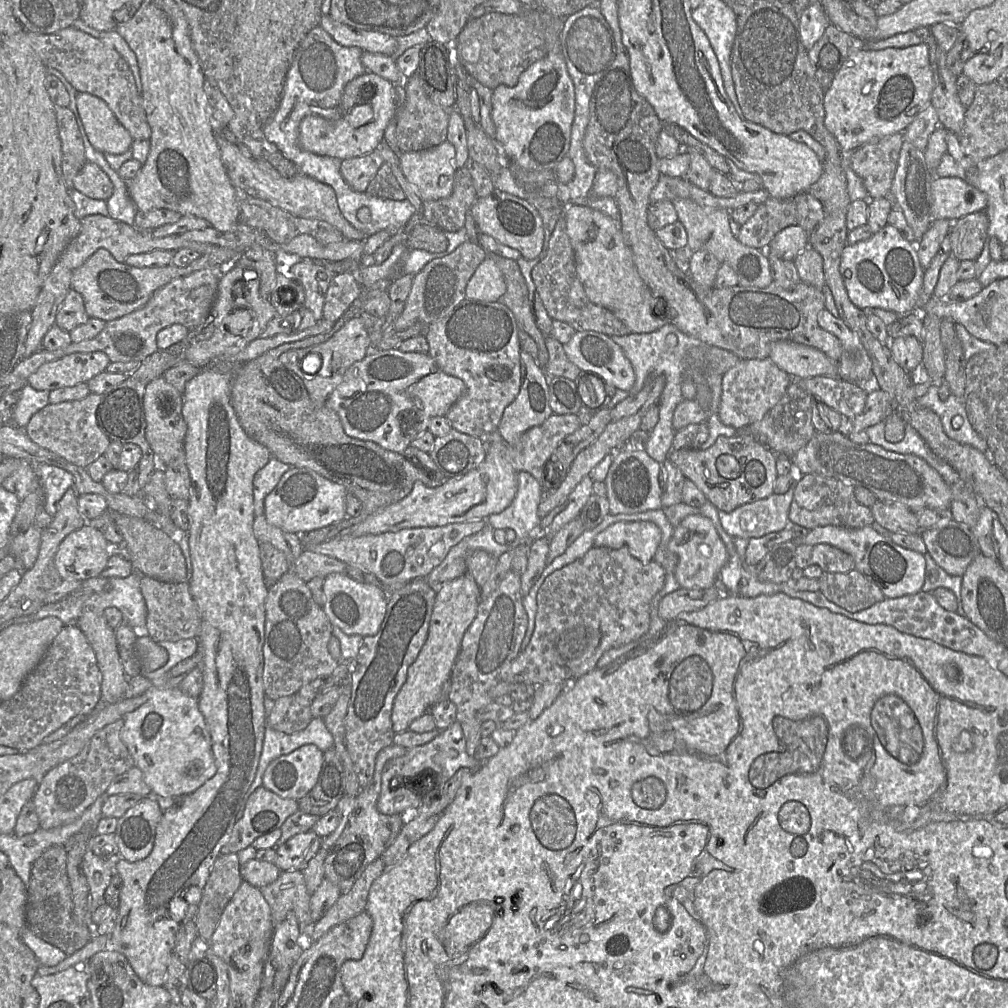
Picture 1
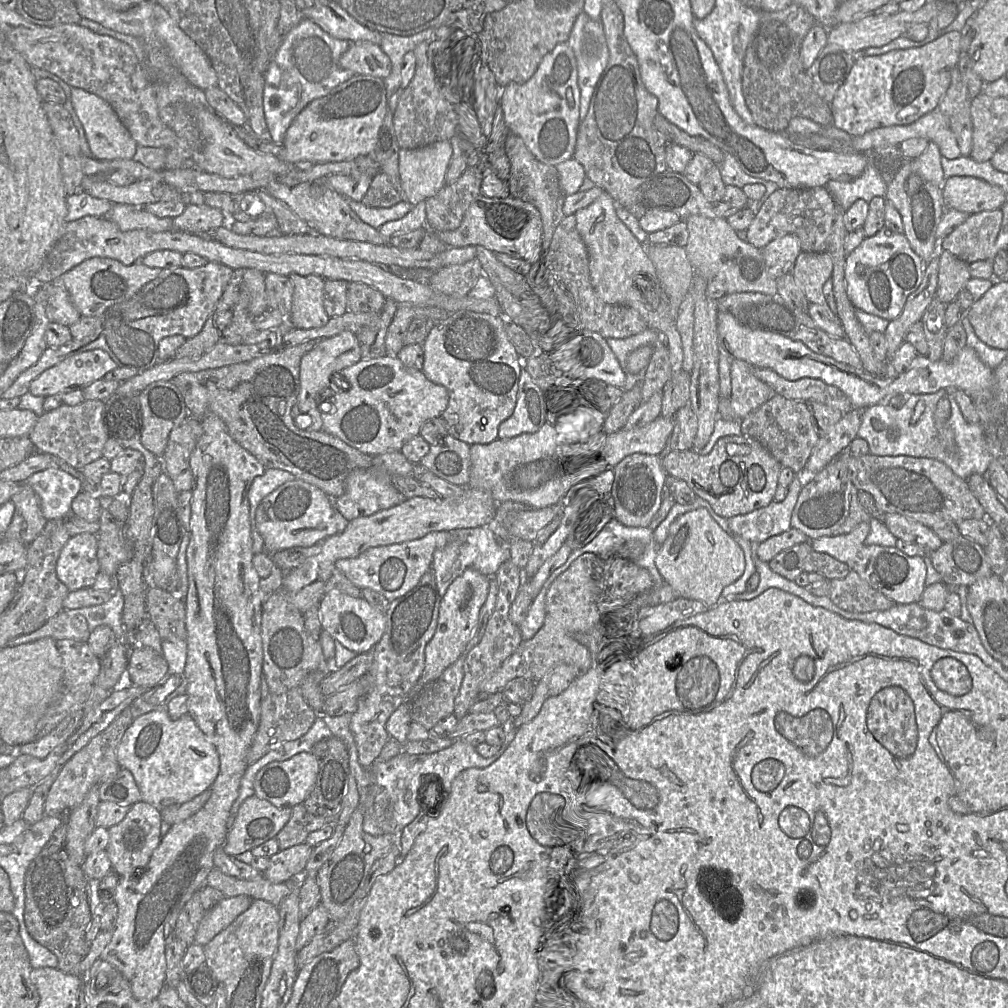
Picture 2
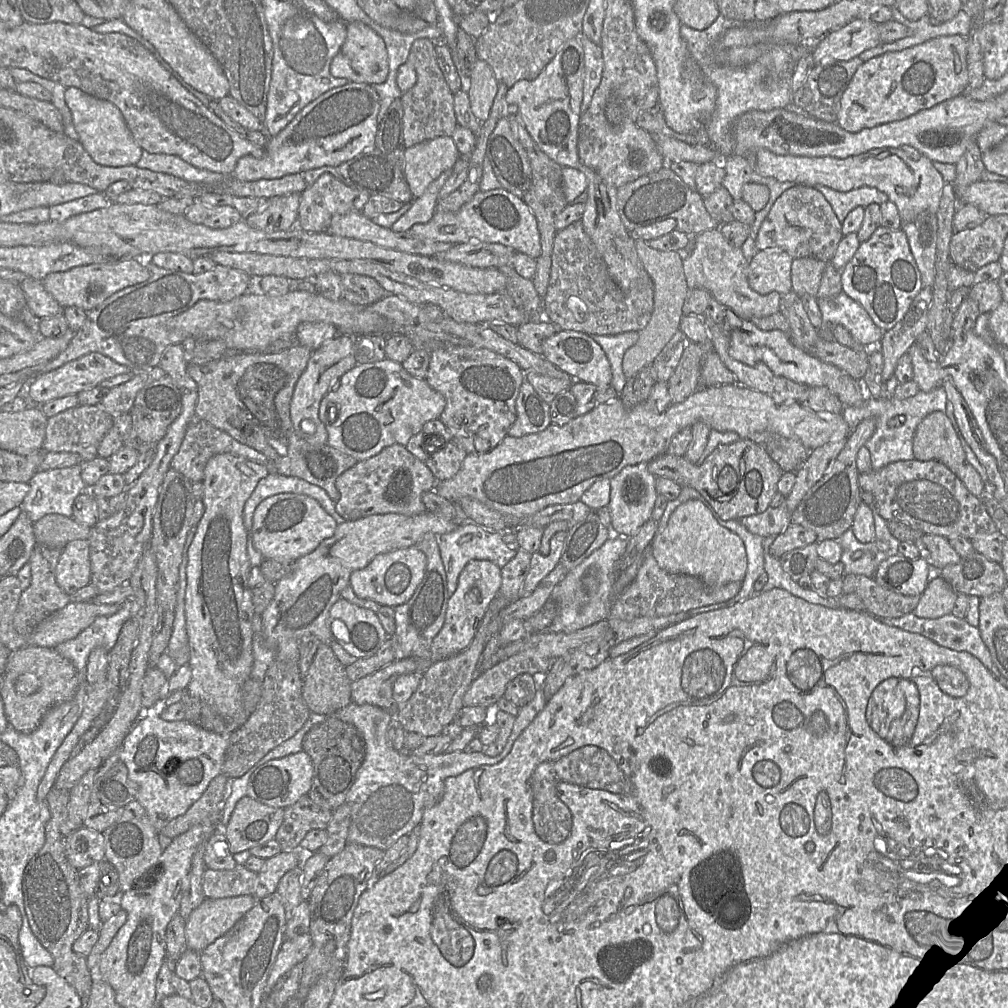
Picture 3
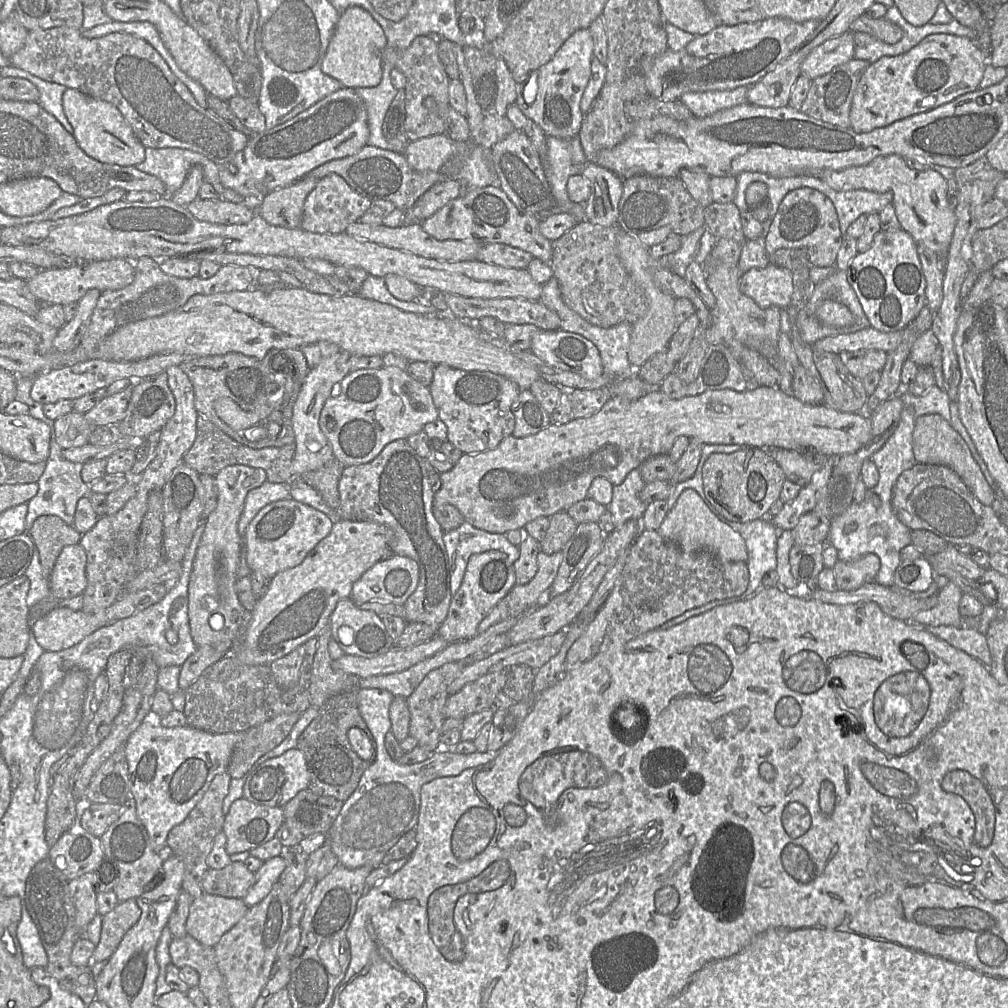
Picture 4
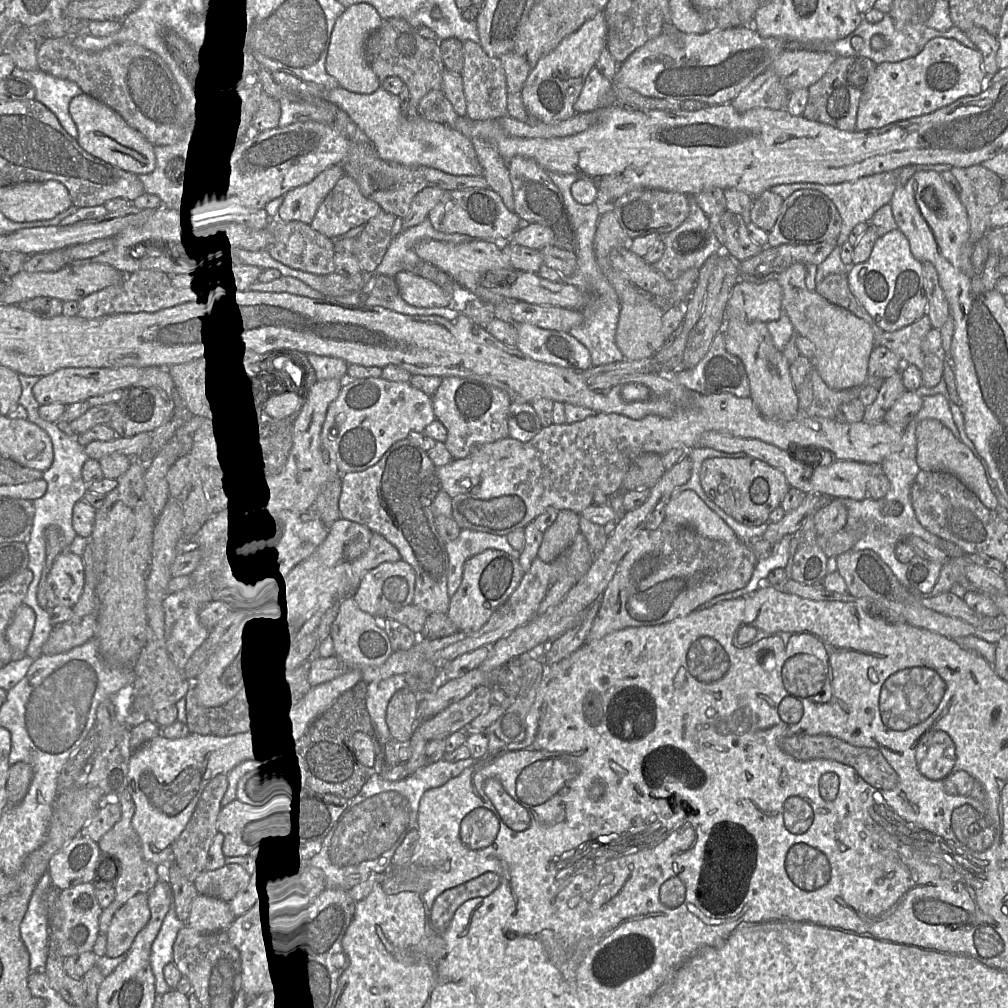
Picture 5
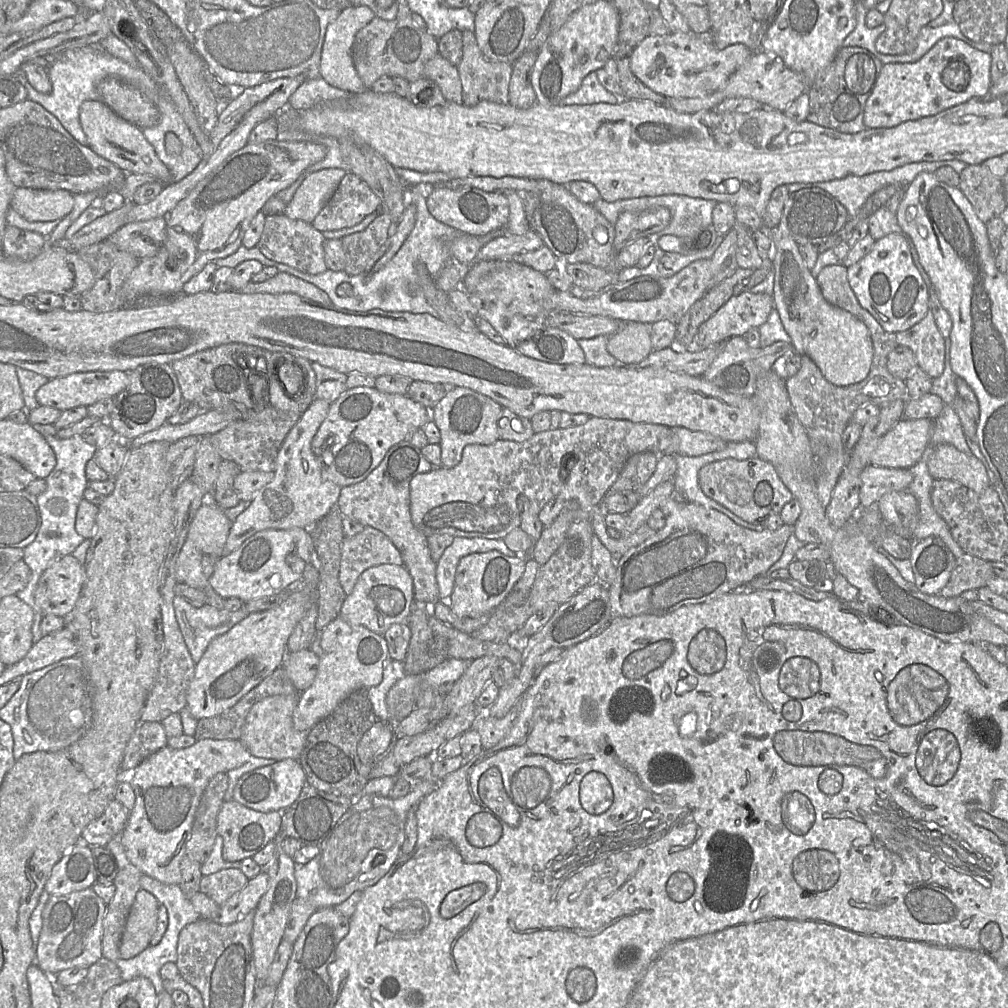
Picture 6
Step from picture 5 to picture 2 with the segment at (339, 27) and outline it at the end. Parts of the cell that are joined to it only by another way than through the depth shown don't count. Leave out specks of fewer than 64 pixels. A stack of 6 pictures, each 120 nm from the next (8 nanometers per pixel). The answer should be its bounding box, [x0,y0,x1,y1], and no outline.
[339,41,392,80]

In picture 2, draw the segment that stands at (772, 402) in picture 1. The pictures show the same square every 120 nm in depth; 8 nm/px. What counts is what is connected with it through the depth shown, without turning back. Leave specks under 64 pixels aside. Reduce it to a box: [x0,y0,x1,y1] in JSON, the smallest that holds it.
[730,360,775,420]

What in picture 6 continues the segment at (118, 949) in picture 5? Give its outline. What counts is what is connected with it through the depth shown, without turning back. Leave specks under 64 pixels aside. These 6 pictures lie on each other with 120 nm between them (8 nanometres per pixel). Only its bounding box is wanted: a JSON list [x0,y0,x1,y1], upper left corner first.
[119,890,158,959]

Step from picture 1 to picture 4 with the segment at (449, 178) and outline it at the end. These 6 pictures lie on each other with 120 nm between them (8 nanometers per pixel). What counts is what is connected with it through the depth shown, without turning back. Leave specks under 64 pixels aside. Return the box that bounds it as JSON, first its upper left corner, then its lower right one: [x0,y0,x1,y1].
[404,133,454,171]

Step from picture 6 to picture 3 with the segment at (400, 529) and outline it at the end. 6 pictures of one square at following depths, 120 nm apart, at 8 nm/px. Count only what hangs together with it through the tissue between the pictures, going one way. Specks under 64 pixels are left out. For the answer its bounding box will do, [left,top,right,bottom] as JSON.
[335,444,449,659]

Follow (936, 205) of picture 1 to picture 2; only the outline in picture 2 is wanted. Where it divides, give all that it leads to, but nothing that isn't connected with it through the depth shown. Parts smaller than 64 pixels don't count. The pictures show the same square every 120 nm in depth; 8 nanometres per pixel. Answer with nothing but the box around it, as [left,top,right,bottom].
[941,177,1006,215]

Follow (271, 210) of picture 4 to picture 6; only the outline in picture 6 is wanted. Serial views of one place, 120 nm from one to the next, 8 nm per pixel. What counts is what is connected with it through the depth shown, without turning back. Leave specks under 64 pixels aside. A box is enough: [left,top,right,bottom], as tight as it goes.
[283,168,346,224]

